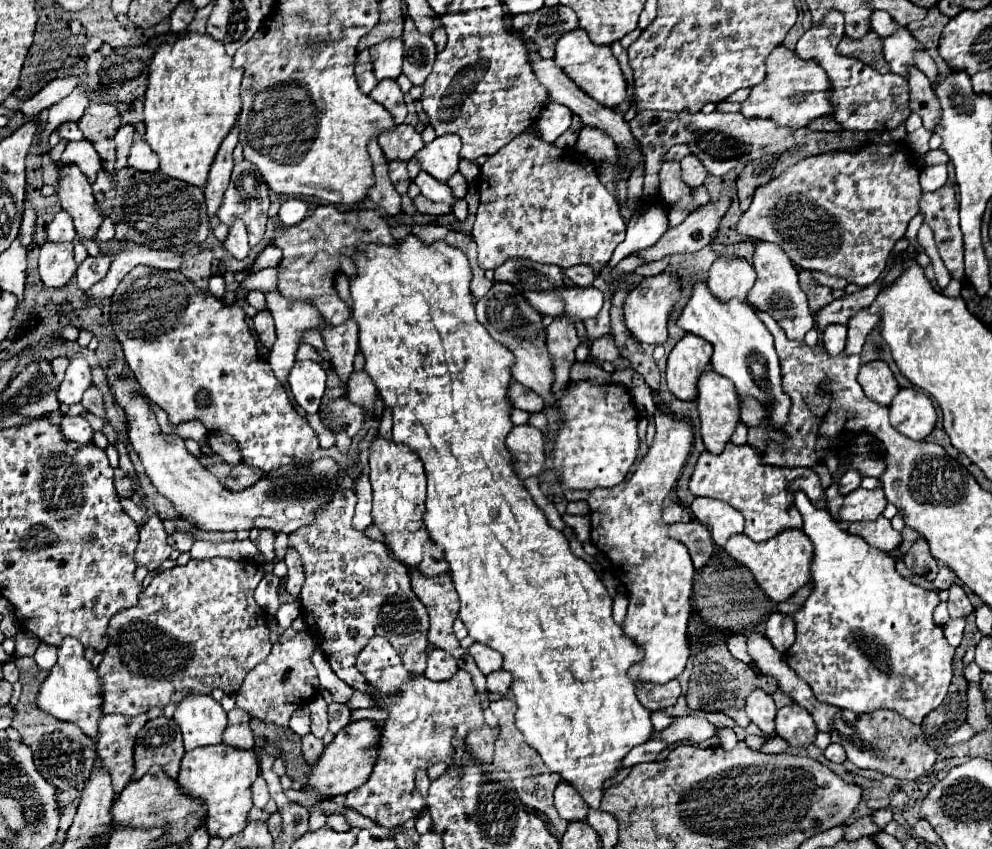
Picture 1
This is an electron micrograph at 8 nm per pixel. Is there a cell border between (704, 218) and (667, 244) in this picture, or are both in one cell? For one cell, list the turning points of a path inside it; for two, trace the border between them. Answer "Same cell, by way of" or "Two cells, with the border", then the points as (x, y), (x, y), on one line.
Same cell, by way of (685, 231)

